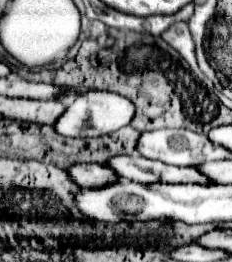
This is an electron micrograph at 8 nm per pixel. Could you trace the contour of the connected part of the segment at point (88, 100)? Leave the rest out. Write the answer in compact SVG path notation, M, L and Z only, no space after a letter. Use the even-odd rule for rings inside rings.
M88 91L76 97L76 101L56 121L54 129L66 137L98 137L98 135L106 135L106 133L112 133L116 129L130 125L134 113L136 113L136 107L132 105L132 101L118 93Z

